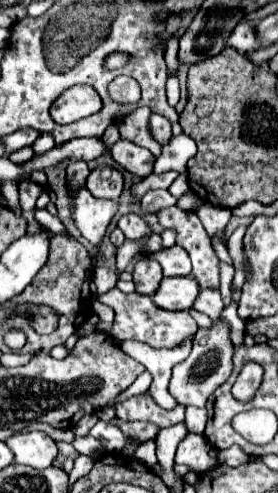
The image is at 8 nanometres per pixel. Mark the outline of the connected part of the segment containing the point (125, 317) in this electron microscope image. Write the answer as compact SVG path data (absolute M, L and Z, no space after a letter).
M111 288L105 294L93 294L93 300L111 306L115 310L115 322L113 322L111 334L119 342L135 338L135 340L141 340L141 342L145 342L145 344L149 344L153 348L173 348L183 338L187 338L189 334L193 334L197 330L197 324L195 324L195 320L193 320L193 316L189 312L185 312L185 310L181 310L181 312L159 310L149 296L139 294L139 292L125 294L119 288Z

